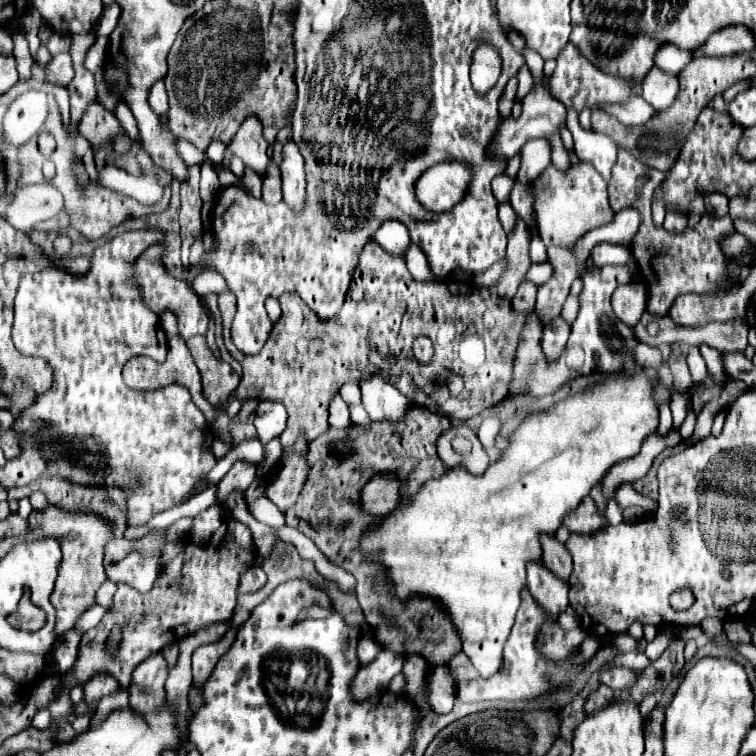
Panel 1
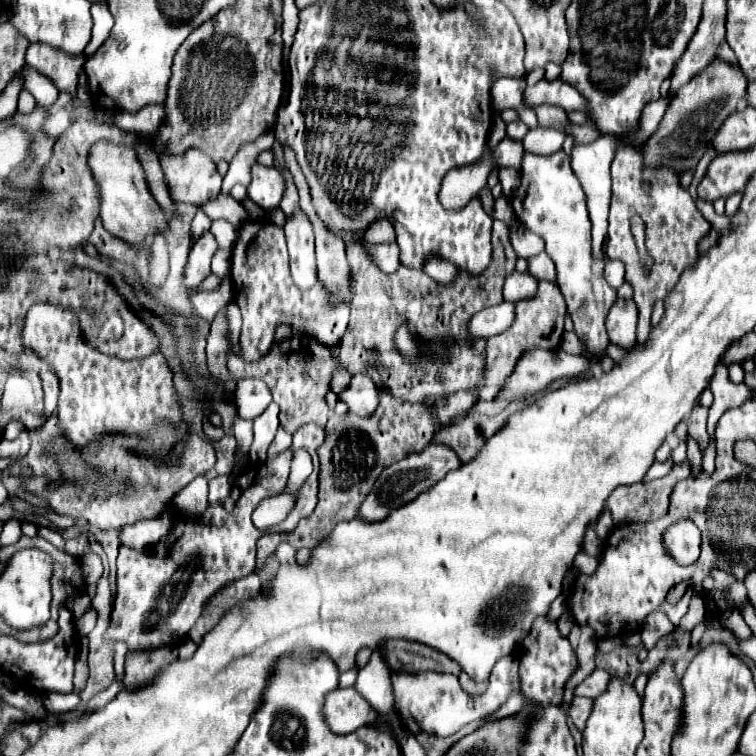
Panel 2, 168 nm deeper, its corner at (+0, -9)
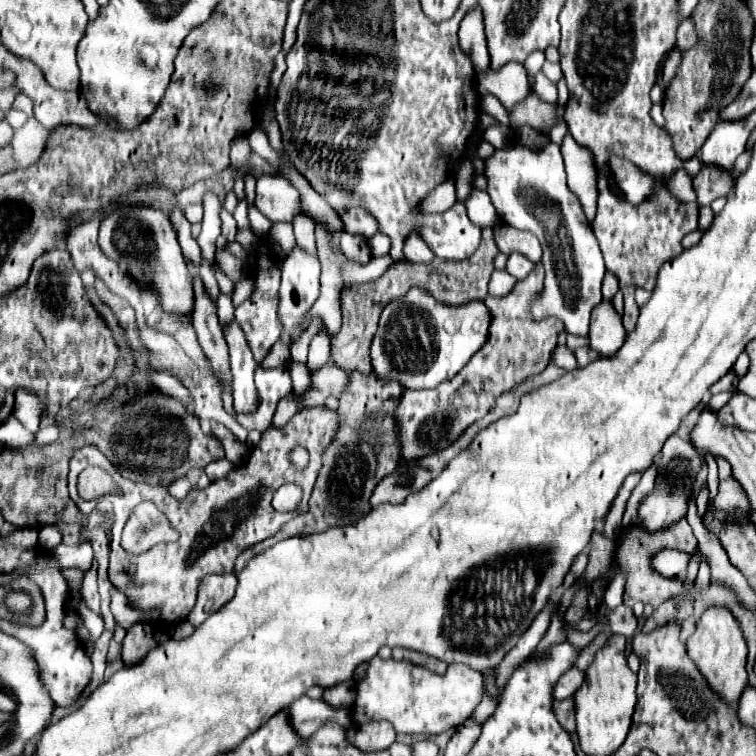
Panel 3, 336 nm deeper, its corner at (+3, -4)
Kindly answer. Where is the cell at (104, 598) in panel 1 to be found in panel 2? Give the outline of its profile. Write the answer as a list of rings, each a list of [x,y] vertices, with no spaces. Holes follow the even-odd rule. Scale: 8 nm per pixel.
[[[86,610],[80,618],[78,618],[78,630],[86,636],[92,628],[94,628],[94,624],[96,624],[96,610]]]

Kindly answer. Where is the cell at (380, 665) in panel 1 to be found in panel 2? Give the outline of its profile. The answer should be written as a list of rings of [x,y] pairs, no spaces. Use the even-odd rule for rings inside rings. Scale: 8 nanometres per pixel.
[[[354,686],[332,690],[326,698],[324,714],[330,728],[338,734],[348,734],[360,726],[374,724],[378,716],[372,704],[362,694],[358,694]]]

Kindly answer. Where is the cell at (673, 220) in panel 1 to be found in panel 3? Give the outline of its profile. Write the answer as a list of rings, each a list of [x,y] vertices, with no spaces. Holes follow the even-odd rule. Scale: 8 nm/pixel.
[[[705,165],[693,177],[693,189],[697,195],[697,205],[711,205],[711,201],[719,197],[727,197],[733,189],[733,177],[729,173],[721,173],[721,169],[709,169]]]

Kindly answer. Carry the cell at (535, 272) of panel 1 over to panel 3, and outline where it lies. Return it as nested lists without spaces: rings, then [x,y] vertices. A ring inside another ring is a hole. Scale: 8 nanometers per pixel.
[[[495,271],[489,281],[489,295],[495,295],[495,297],[507,295],[515,287],[515,283],[517,279],[511,277],[507,271]]]

